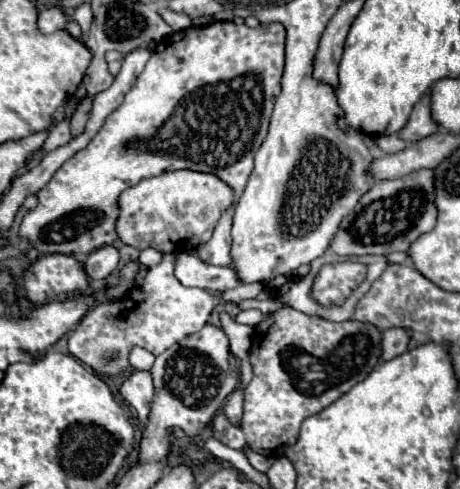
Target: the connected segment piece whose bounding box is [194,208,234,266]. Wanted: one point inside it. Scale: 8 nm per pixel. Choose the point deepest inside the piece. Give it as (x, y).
(217, 251)

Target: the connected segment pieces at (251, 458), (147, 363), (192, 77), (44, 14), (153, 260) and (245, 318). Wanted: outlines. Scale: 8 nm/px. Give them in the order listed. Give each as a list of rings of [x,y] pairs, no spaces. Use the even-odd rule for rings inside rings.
[[[246,446],[242,452],[244,452],[244,456],[248,458],[248,462],[250,462],[258,472],[268,472],[270,466],[272,466],[272,462],[274,462],[274,458],[264,456],[264,454],[258,454],[258,452],[254,452],[254,450],[248,448],[248,446]]]
[[[132,348],[130,350],[130,366],[132,368],[138,368],[138,370],[150,370],[152,364],[154,364],[154,356],[150,352],[146,352],[144,348]]]
[[[210,22],[204,26],[190,26],[182,32],[176,32],[176,34],[170,34],[168,38],[164,38],[168,42],[162,42],[156,48],[156,52],[152,52],[144,72],[136,78],[136,84],[132,86],[132,90],[124,96],[124,102],[112,114],[108,114],[108,118],[104,120],[104,124],[96,132],[96,136],[90,140],[90,144],[84,150],[78,150],[68,162],[64,162],[64,166],[60,166],[60,170],[56,170],[56,174],[50,178],[50,182],[36,194],[38,206],[24,216],[24,220],[20,224],[20,236],[28,238],[40,254],[72,254],[72,256],[78,256],[78,254],[90,254],[102,246],[108,246],[118,238],[118,234],[116,234],[116,218],[120,214],[118,196],[124,192],[124,182],[134,186],[140,180],[150,178],[150,176],[158,176],[160,172],[166,172],[166,170],[188,168],[188,170],[216,174],[228,186],[232,186],[236,196],[240,196],[244,186],[246,186],[246,180],[252,172],[254,154],[260,148],[262,140],[266,138],[274,98],[280,94],[280,78],[282,78],[282,70],[284,70],[284,38],[286,38],[286,32],[284,32],[284,26],[280,22],[260,24],[258,28],[250,28],[246,24],[236,24],[236,22]]]
[[[42,8],[38,14],[38,30],[42,34],[52,34],[56,30],[62,30],[66,26],[68,18],[62,14],[60,8]]]
[[[152,248],[140,252],[140,262],[142,262],[144,266],[148,266],[148,268],[160,264],[160,258],[162,258],[162,254],[160,254],[158,250],[152,250]]]
[[[248,310],[248,312],[240,312],[240,314],[236,316],[236,320],[238,320],[238,322],[247,322],[247,324],[251,326],[256,326],[263,317],[264,314],[262,314],[260,310]]]

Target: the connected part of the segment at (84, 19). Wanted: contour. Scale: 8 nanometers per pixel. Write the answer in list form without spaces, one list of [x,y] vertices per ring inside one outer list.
[[[82,4],[82,6],[74,12],[74,20],[80,24],[82,32],[88,34],[90,24],[92,24],[92,10],[90,10],[90,6],[88,6],[88,4]]]

